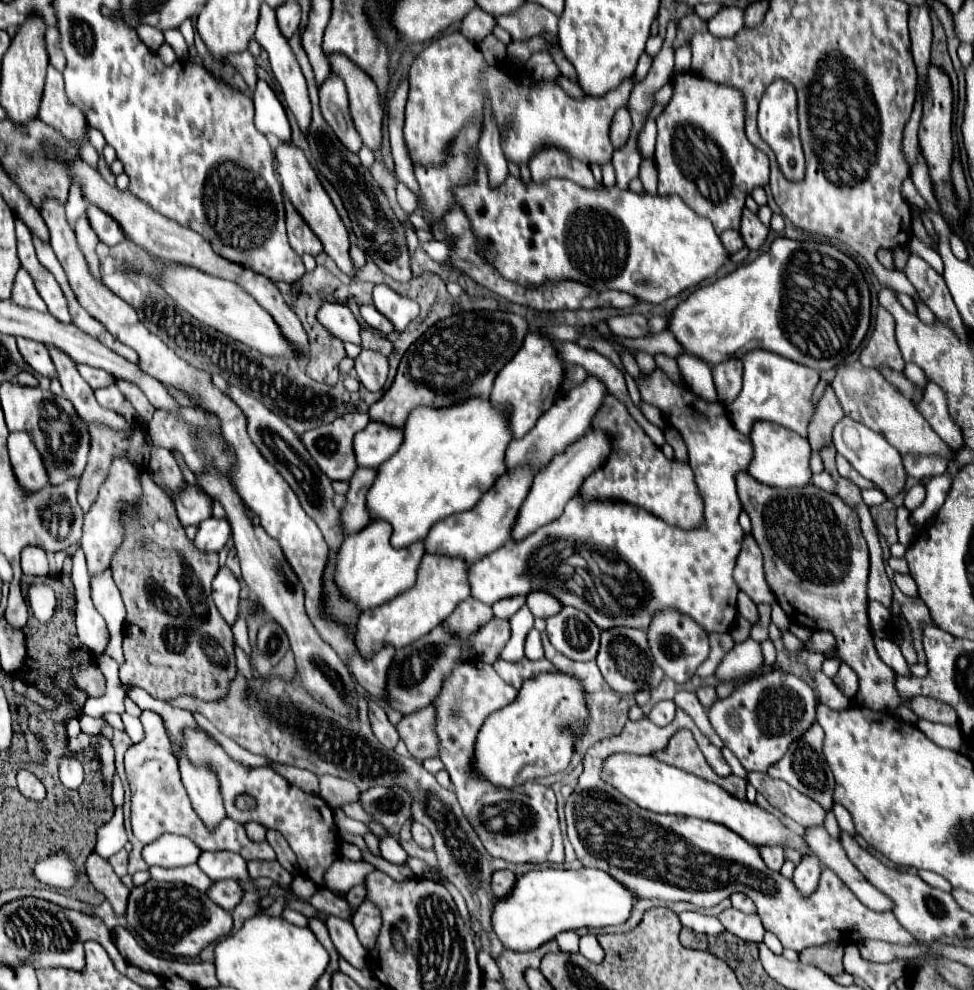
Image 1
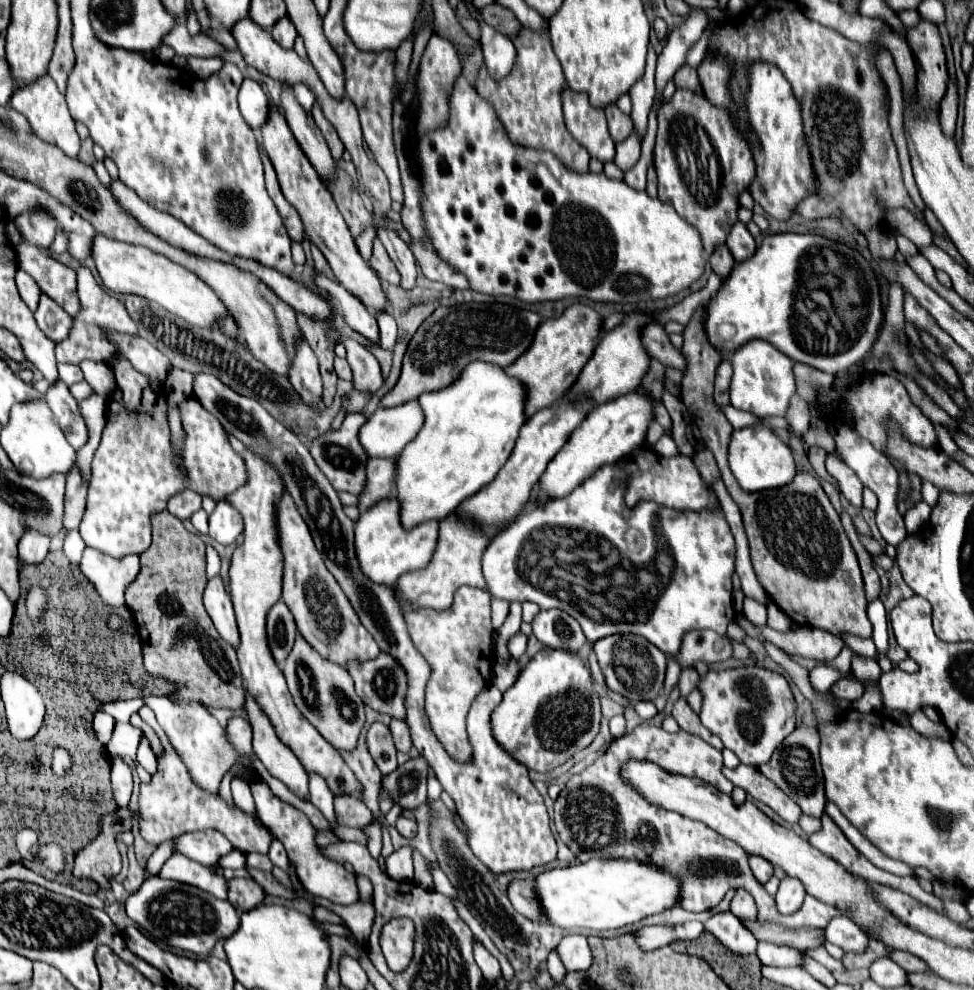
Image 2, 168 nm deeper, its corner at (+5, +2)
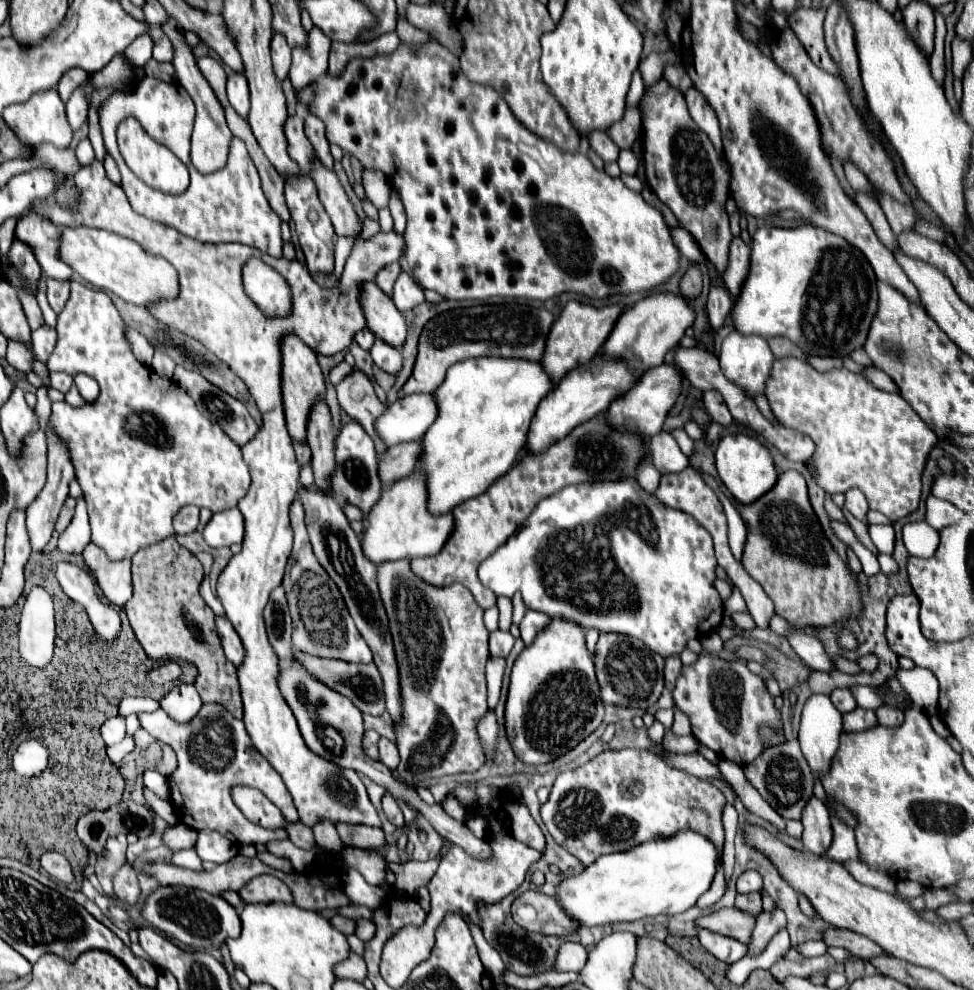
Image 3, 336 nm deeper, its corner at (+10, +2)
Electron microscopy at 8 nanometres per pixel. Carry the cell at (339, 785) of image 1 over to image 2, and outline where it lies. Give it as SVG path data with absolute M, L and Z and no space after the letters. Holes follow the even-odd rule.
M348 795L336 797L334 809L336 809L336 819L338 819L340 825L364 829L364 827L374 823L370 809L362 801L358 801L356 797L348 797Z

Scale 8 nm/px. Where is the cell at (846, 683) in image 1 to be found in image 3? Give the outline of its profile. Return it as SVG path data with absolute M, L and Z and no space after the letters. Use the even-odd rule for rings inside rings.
M835 689L835 691L831 693L831 701L833 701L833 705L835 705L841 713L853 711L853 709L857 707L857 703L855 703L855 699L853 699L853 695L851 695L849 689Z

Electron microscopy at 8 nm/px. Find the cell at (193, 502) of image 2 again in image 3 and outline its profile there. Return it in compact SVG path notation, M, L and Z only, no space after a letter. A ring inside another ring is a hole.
M185 505L177 511L177 515L173 517L173 527L175 533L191 533L195 531L199 525L199 509L193 505Z

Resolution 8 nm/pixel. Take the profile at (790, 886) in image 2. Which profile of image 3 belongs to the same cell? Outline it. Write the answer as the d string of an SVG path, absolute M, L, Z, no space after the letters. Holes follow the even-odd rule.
M775 907L771 911L763 911L757 917L757 925L753 931L753 941L749 945L749 955L757 955L763 951L763 947L769 943L769 939L785 927L785 913L781 907Z

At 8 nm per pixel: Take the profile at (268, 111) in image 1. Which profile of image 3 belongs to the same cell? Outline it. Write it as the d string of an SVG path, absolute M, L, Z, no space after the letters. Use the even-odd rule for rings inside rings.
M239 73L229 75L229 79L227 79L227 99L229 99L231 107L241 117L249 115L249 83L247 83L245 75L239 75Z

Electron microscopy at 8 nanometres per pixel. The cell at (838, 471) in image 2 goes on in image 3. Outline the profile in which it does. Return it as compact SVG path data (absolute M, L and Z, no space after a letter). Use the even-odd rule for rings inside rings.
M851 487L847 493L845 493L845 509L849 509L857 519L861 521L867 521L865 519L865 513L867 513L867 499L863 495L861 489L857 487Z

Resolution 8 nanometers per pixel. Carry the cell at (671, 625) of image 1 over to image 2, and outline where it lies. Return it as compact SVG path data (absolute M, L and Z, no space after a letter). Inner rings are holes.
M690 631L684 635L682 649L676 655L682 667L694 667L696 661L718 663L732 657L732 643L716 631Z

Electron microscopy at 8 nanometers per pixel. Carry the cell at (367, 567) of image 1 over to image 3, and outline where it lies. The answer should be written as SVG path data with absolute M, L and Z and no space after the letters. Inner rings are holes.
M415 471L413 475L409 475L409 479L399 479L397 483L383 489L379 501L371 507L369 513L365 513L365 529L361 533L361 547L363 547L365 557L369 561L373 561L375 565L381 565L385 561L431 557L431 555L437 555L437 551L441 551L451 529L453 529L451 513L439 515L439 517L429 515L429 511L425 507L425 479L421 479L421 475L417 475L417 471Z

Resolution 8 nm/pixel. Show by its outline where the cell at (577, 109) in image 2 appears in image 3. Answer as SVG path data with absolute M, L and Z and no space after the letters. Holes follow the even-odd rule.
M591 131L587 135L587 141L591 145L591 149L605 161L617 161L617 155L619 155L619 147L609 139L609 135L605 131Z

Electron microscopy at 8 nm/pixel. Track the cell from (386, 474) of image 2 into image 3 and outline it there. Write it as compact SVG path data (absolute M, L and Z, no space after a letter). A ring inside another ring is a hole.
M401 443L377 455L381 485L387 487L397 479L409 477L415 471L415 463L417 463L417 443Z

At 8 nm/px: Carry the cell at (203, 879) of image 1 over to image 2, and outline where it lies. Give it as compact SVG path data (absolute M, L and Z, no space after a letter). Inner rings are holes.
M172 855L160 869L160 877L194 885L218 899L228 897L226 895L228 881L218 871L212 871L210 867L202 867L200 863L194 863L192 859L186 859L184 855Z

